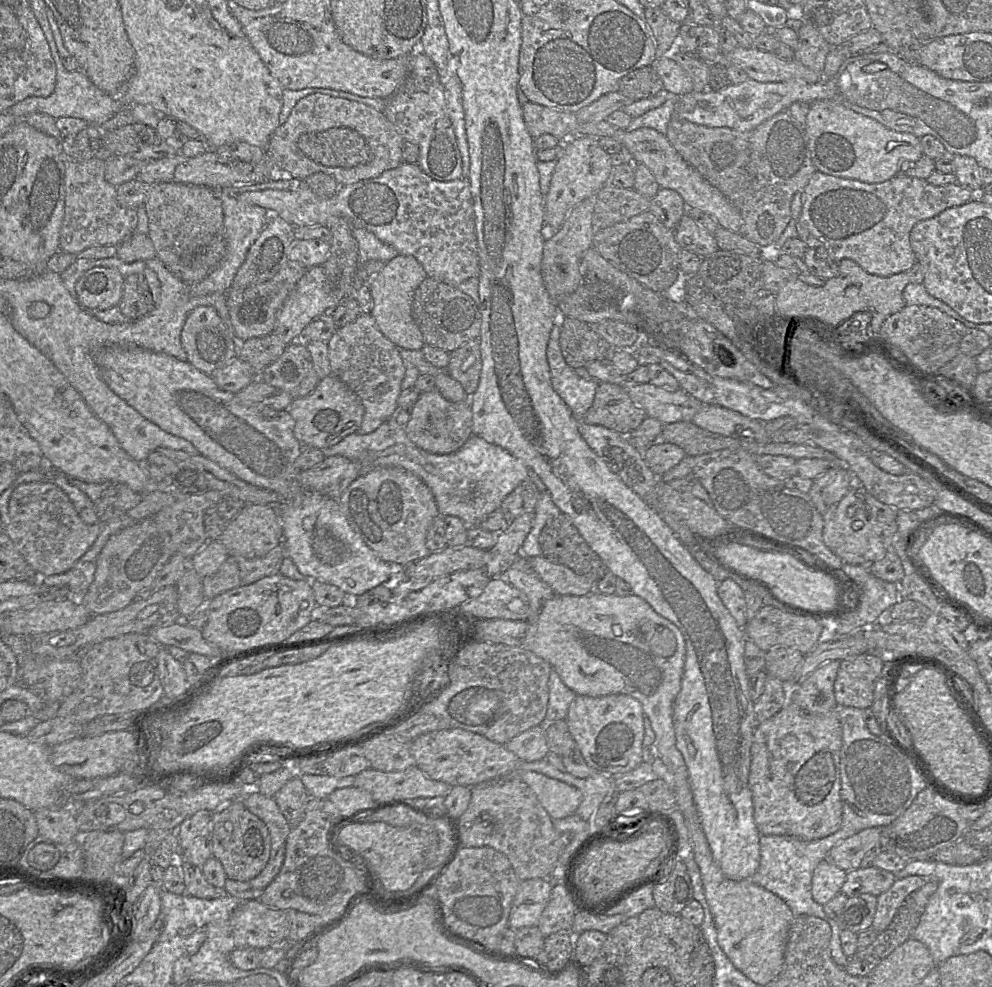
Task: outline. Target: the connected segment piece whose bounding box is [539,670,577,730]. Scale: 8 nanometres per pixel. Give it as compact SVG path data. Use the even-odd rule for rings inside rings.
M554 670L548 680L549 699L546 715L540 723L540 727L546 730L557 720L566 719L570 703L575 699L576 693L567 687Z

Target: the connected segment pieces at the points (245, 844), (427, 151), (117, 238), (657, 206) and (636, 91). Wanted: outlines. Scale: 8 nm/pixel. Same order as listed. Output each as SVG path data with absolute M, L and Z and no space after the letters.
M243 800L226 803L211 811L211 852L217 858L229 879L250 881L266 866L271 850L271 839L267 825L251 813Z
M417 51L411 54L408 74L399 89L386 99L383 114L396 127L405 142L418 146L417 164L425 174L443 182L461 178L462 158L447 114L444 86L439 80L434 63L425 54Z
M92 158L77 162L65 161L65 204L64 217L60 230L59 251L77 255L81 251L95 246L118 246L131 236L137 226L137 210L121 206L117 200L117 188L105 179L105 161Z
M660 188L650 200L649 211L667 228L675 230L682 216L686 214L687 208L678 192L672 189Z
M652 66L635 69L623 76L618 90L624 96L638 101L655 96L663 89L663 83Z

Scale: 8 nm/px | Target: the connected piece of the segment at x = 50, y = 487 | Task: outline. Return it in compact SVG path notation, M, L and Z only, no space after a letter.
M53 482L23 483L11 495L5 534L37 576L62 574L71 569L92 547L102 529L101 522L85 524L69 497Z

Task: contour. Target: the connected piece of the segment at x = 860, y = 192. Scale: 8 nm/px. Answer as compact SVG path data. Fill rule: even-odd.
M820 171L813 173L802 193L802 211L796 222L798 238L810 248L824 248L835 262L851 259L866 272L881 277L907 272L916 263L910 232L918 222L976 196L956 182L935 186L925 179L897 174L881 183L866 183Z

